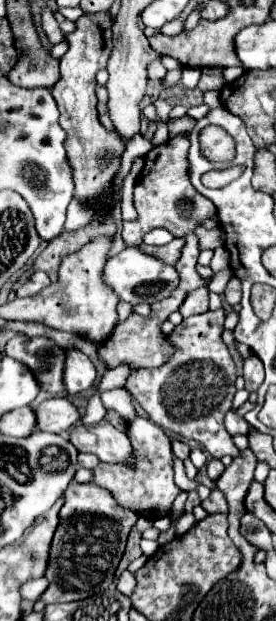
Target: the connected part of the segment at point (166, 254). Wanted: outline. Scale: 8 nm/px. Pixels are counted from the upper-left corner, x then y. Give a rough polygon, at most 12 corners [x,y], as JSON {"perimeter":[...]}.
{"perimeter":[[174,239],[162,247],[142,243],[142,251],[158,255],[174,265],[180,257],[184,239]]}

